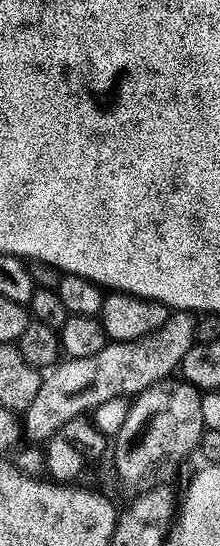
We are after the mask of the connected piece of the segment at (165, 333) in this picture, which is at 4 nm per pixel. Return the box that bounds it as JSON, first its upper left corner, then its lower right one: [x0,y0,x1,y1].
[22,312,194,444]

